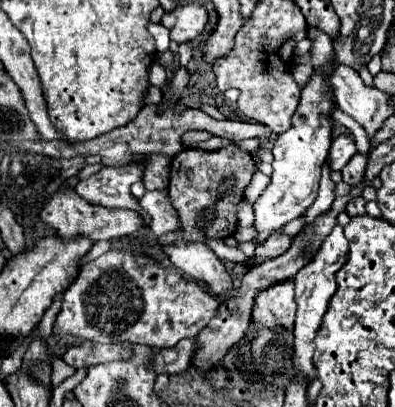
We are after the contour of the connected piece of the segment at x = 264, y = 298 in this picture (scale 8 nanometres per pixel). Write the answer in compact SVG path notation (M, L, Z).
M276 283L274 287L268 287L266 291L260 291L256 295L254 311L252 311L252 331L260 331L264 327L284 327L292 331L296 315L296 303L294 303L294 283Z

